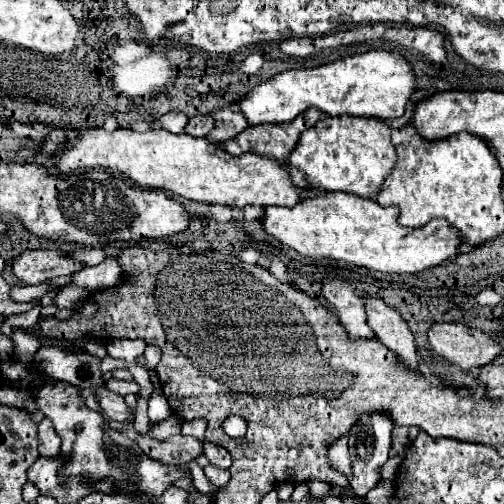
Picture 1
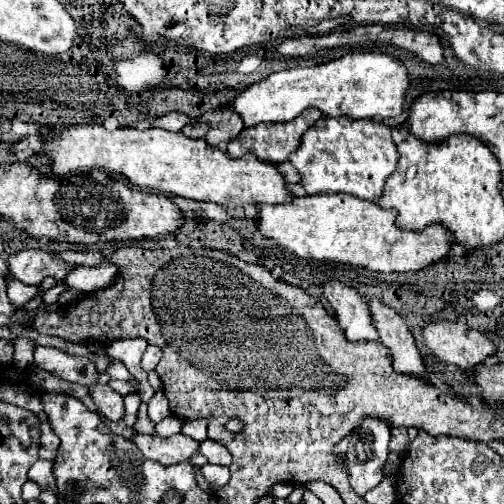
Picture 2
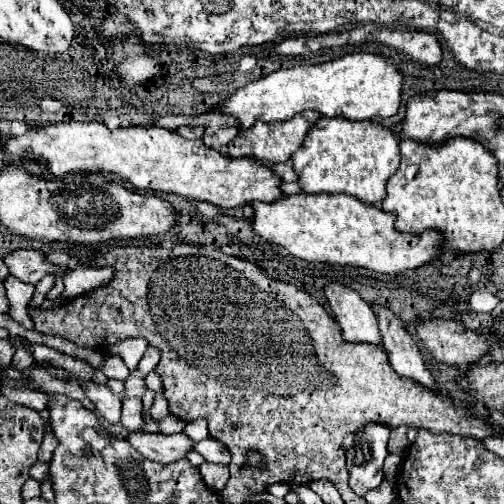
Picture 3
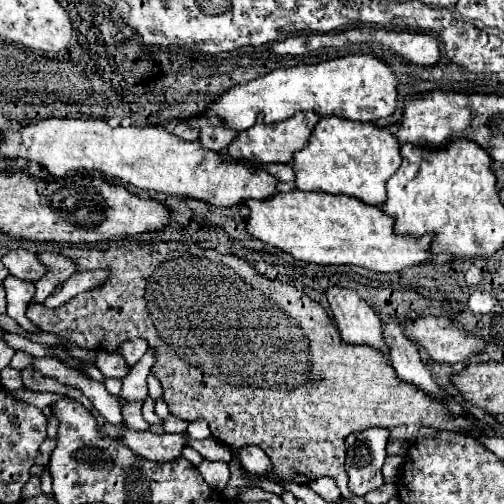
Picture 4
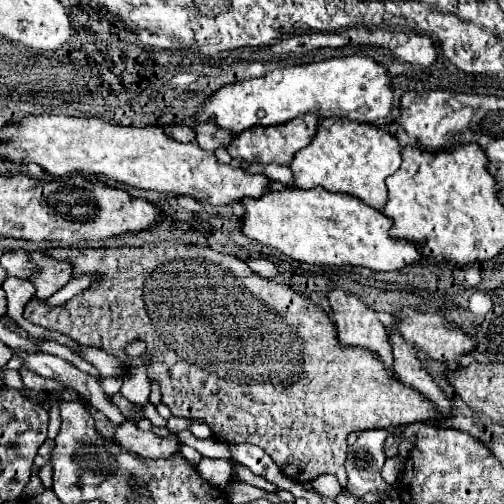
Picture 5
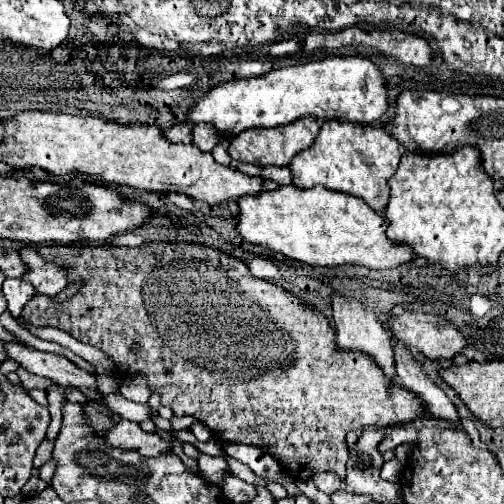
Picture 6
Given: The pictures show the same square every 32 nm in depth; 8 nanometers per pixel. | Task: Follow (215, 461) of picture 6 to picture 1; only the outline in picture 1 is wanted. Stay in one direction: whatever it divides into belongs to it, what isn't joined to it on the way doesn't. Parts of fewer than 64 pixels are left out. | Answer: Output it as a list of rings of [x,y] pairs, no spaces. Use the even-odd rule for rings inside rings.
[[[206,466],[206,468],[204,468],[204,474],[208,476],[208,480],[210,480],[216,488],[226,486],[230,480],[229,470],[216,468],[216,466]]]

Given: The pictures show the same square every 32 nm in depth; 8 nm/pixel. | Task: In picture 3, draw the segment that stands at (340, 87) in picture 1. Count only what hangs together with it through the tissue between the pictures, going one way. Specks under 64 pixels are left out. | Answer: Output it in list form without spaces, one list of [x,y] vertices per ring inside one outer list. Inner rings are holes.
[[[348,54],[342,58],[336,58],[332,62],[316,64],[316,66],[296,66],[288,70],[278,70],[268,74],[266,78],[260,78],[244,88],[240,88],[234,96],[226,98],[226,102],[220,106],[220,112],[232,114],[240,120],[240,130],[254,126],[260,122],[286,122],[300,114],[302,110],[318,110],[322,116],[344,116],[348,120],[380,120],[394,116],[402,102],[402,88],[404,88],[404,76],[396,64],[392,64],[386,56],[378,54]]]

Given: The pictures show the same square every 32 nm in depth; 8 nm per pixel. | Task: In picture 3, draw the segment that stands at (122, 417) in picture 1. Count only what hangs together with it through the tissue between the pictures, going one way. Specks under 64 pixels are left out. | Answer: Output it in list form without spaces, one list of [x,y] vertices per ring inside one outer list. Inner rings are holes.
[[[78,382],[78,384],[84,386],[88,398],[96,404],[96,410],[100,416],[104,416],[112,424],[120,422],[120,412],[122,412],[120,394],[114,394],[108,386],[96,384],[96,382]]]

